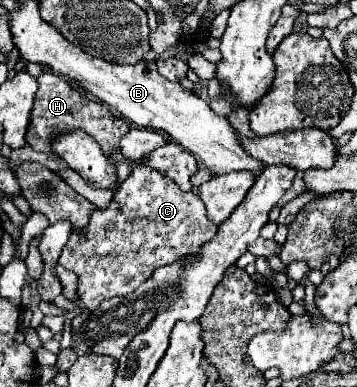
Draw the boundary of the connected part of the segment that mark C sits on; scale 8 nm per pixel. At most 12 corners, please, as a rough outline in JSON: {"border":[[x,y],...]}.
{"border":[[137,165],[59,263],[93,313],[217,227]]}

